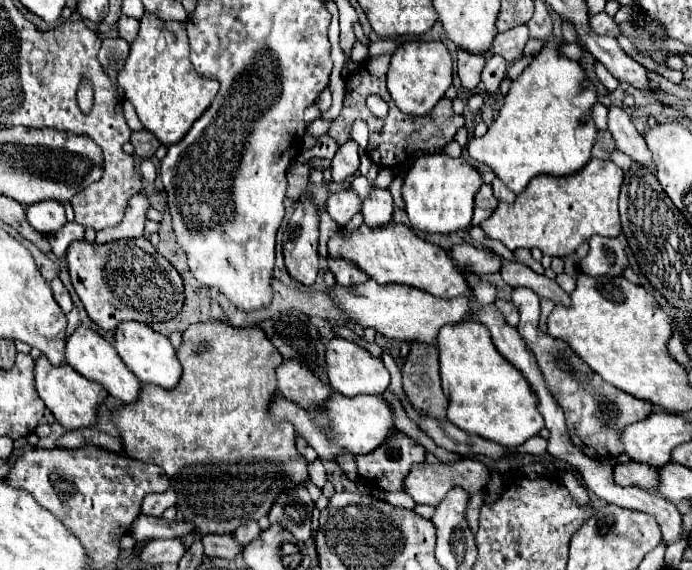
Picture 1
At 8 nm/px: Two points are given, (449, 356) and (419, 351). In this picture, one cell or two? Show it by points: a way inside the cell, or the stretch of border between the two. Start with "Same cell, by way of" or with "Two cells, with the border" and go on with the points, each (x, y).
Two cells, with the border (436, 342), (439, 348), (441, 387), (446, 398), (449, 400), (446, 419)

